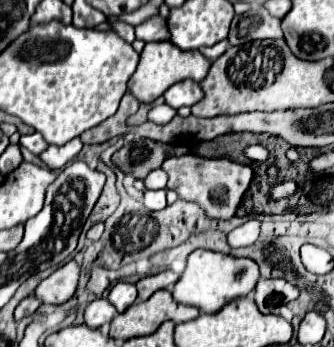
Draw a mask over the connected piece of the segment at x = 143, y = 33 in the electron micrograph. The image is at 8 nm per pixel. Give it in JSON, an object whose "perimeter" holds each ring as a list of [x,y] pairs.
{"perimeter":[[[152,16],[146,22],[136,26],[136,38],[144,42],[160,42],[160,40],[170,40],[166,20],[160,16]]]}

